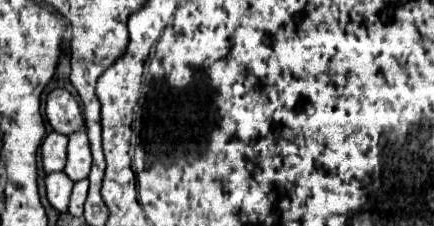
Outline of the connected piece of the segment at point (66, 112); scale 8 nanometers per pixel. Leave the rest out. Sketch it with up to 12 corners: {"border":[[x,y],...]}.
{"border":[[63,88],[47,94],[45,116],[55,132],[83,130],[77,100]]}

